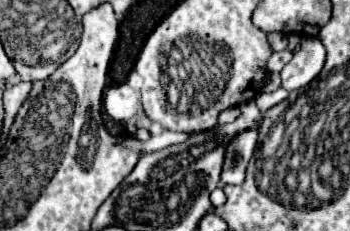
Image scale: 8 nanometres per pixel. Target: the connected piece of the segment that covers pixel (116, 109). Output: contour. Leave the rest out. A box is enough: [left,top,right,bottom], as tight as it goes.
[105,84,141,120]

